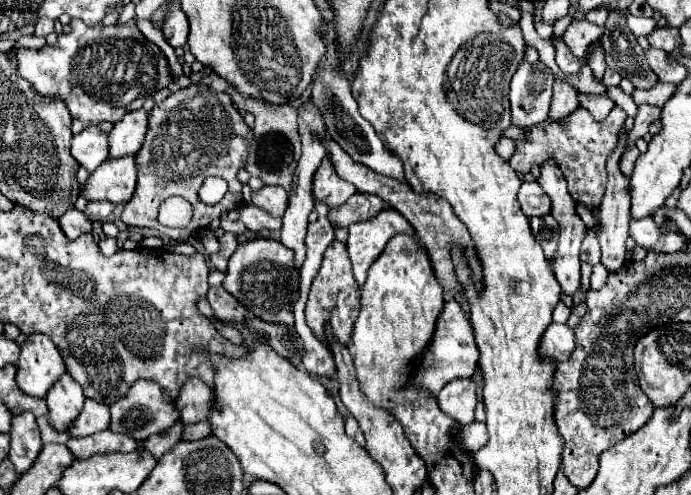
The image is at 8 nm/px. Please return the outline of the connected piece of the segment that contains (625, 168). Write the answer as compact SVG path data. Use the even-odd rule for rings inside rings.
M634 145L633 147L627 149L621 158L620 169L628 179L632 175L635 161L637 160L639 155L640 155L640 151Z

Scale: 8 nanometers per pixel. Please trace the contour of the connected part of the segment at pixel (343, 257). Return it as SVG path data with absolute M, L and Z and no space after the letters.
M333 241L325 255L323 255L323 263L319 273L315 275L313 283L311 283L311 291L307 297L307 307L305 307L305 317L307 317L307 325L313 329L313 333L317 335L317 339L321 339L325 343L325 321L331 323L333 327L333 335L335 341L347 345L351 331L353 331L353 323L359 315L359 285L353 279L353 271L351 271L351 261L347 257L347 249L345 243L341 241Z

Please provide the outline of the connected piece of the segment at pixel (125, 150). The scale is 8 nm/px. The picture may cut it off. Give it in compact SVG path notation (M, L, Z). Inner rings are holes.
M137 109L127 113L111 129L109 137L109 157L135 155L141 149L147 131L147 111Z

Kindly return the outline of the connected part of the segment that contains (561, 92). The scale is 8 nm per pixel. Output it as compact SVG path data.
M555 81L553 83L553 101L551 101L551 109L549 109L549 121L561 121L563 117L567 117L569 113L573 113L579 107L579 99L577 99L577 89Z

